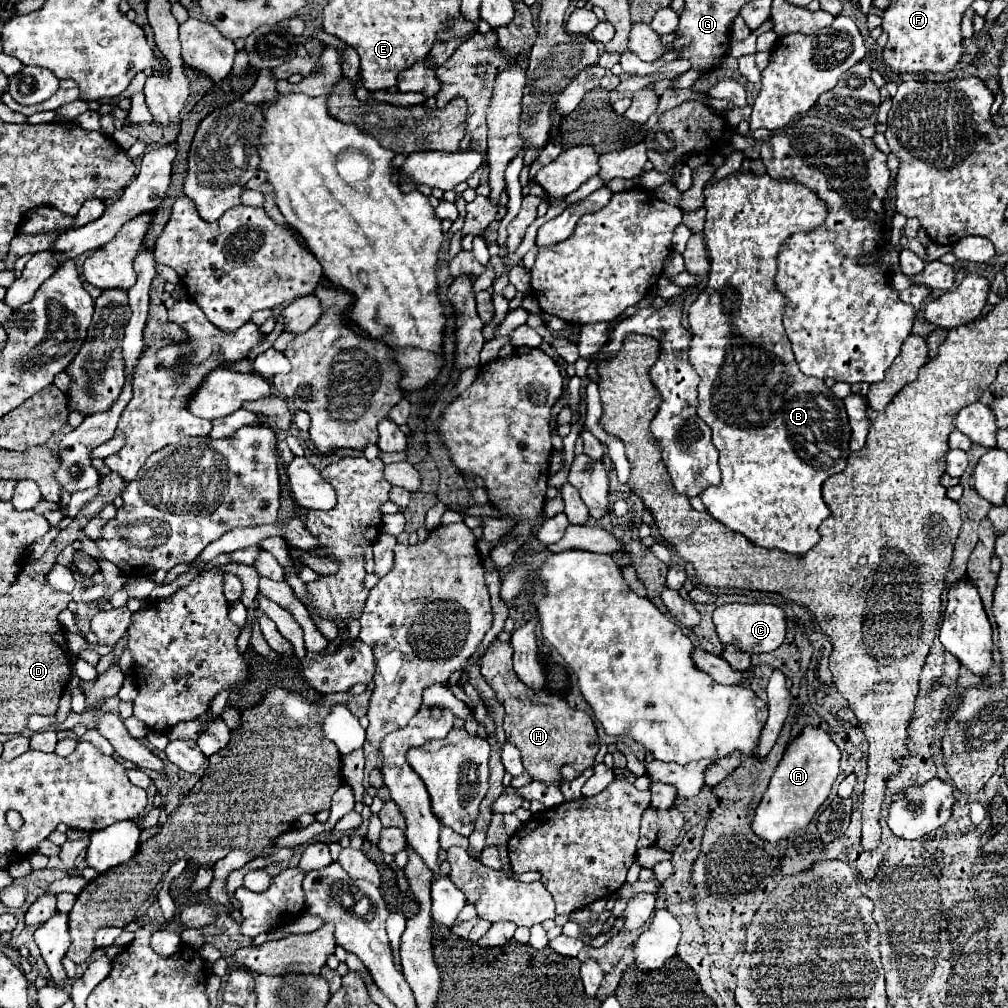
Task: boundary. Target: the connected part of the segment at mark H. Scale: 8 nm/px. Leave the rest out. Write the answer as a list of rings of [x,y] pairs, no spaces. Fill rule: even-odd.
[[[496,640],[482,656],[482,676],[494,688],[498,700],[506,708],[504,730],[508,740],[522,752],[524,770],[540,782],[562,784],[558,772],[564,764],[576,770],[586,770],[594,766],[594,756],[598,752],[598,734],[592,718],[586,712],[572,710],[566,700],[550,692],[532,692],[526,684],[518,680],[512,670],[512,646],[510,642]]]

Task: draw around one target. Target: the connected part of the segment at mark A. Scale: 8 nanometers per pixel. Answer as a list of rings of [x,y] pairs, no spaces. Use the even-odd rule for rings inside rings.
[[[804,726],[800,736],[788,742],[786,752],[770,778],[768,790],[760,806],[756,808],[756,816],[752,822],[754,834],[776,844],[790,832],[806,828],[816,810],[824,804],[830,794],[830,788],[838,776],[838,762],[840,750],[832,742],[830,734],[814,726]]]

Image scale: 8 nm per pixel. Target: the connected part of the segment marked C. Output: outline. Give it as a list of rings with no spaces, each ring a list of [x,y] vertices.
[[[724,604],[714,610],[714,626],[722,644],[734,644],[748,654],[774,652],[786,638],[786,614],[774,604]]]

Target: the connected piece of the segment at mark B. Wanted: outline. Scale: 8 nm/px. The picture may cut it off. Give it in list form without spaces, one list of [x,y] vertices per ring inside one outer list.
[[[738,170],[714,184],[710,184],[706,190],[706,224],[704,224],[704,240],[706,240],[706,250],[708,250],[708,260],[710,260],[710,272],[708,272],[708,280],[704,290],[700,292],[698,300],[688,308],[688,320],[690,320],[690,328],[694,332],[692,336],[692,344],[690,344],[690,364],[694,366],[694,370],[700,376],[700,384],[698,384],[698,416],[710,426],[712,430],[712,442],[720,452],[720,470],[722,470],[722,480],[720,486],[712,486],[708,488],[704,494],[700,494],[706,510],[726,528],[744,534],[750,542],[754,542],[756,546],[764,546],[764,548],[778,548],[782,552],[788,554],[806,554],[818,540],[818,526],[822,524],[822,520],[826,520],[830,516],[828,506],[822,500],[822,482],[826,478],[830,478],[832,474],[838,474],[844,466],[846,466],[846,458],[850,456],[850,424],[848,424],[848,416],[844,410],[844,402],[836,396],[832,396],[832,390],[824,386],[822,380],[812,378],[812,376],[804,376],[798,370],[798,364],[794,360],[792,348],[790,348],[790,340],[784,332],[782,326],[782,312],[784,312],[784,296],[776,290],[774,284],[774,276],[776,276],[776,254],[780,244],[798,230],[814,230],[818,228],[826,214],[828,208],[826,204],[816,198],[814,192],[810,192],[808,188],[792,182],[792,180],[772,180],[768,174],[754,174],[754,172],[744,172]]]

